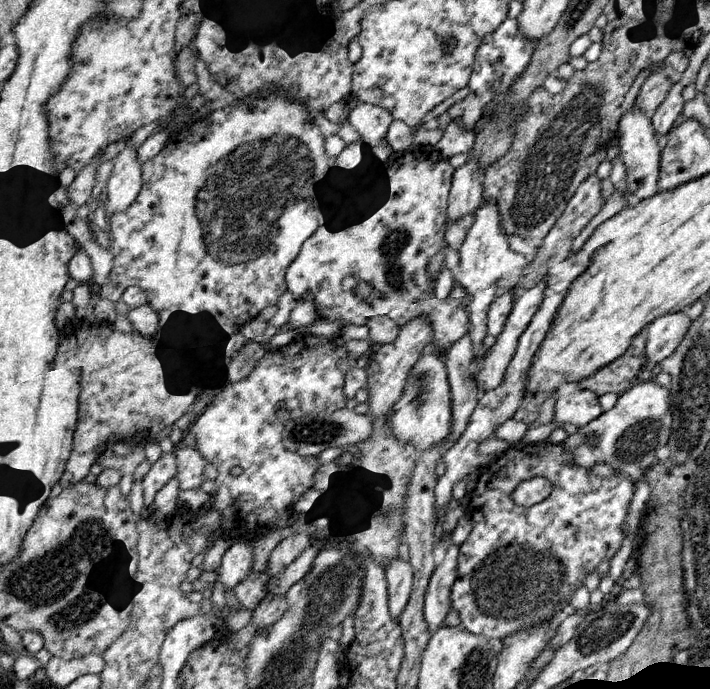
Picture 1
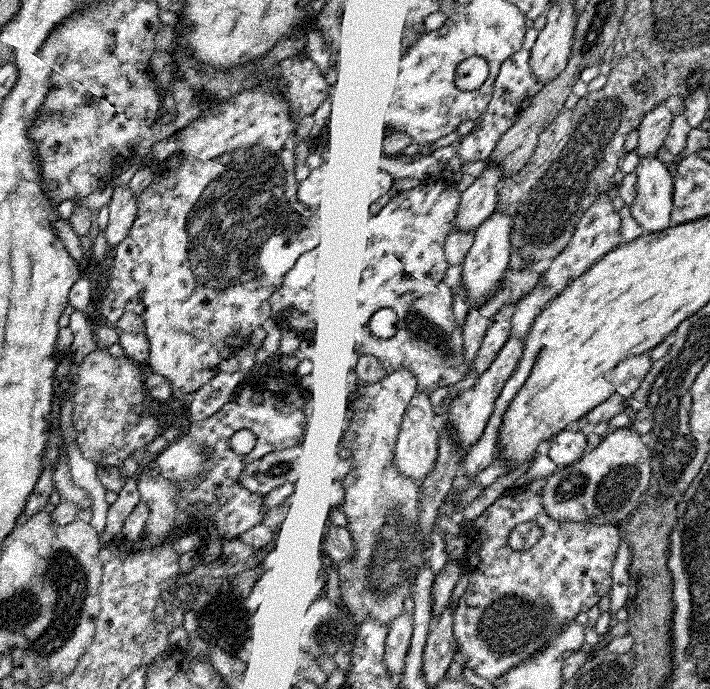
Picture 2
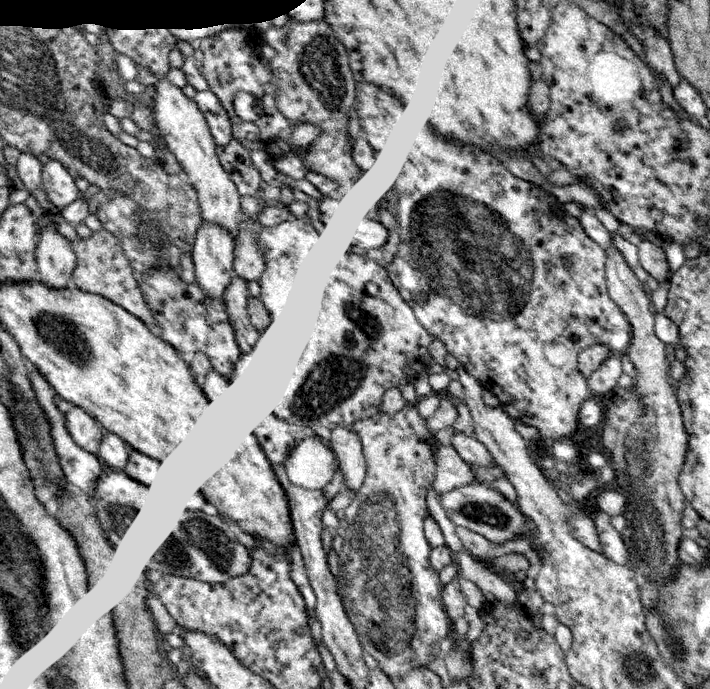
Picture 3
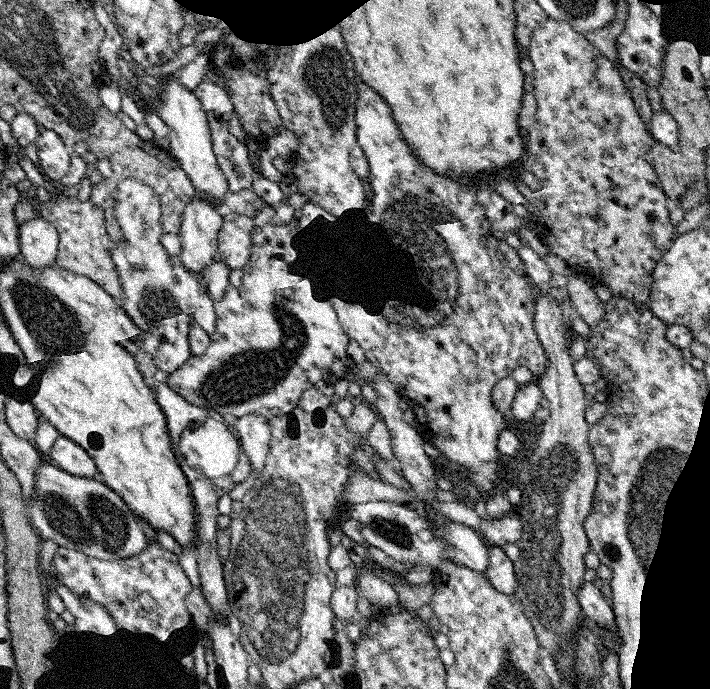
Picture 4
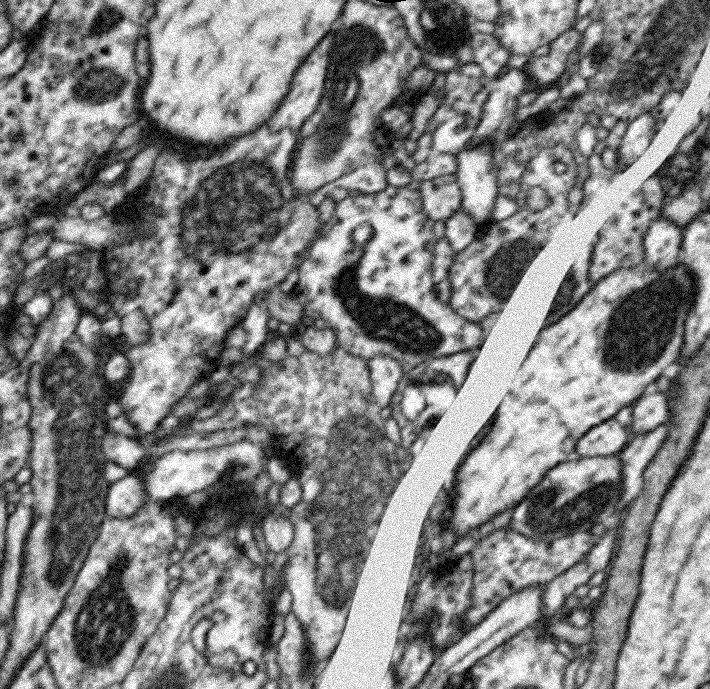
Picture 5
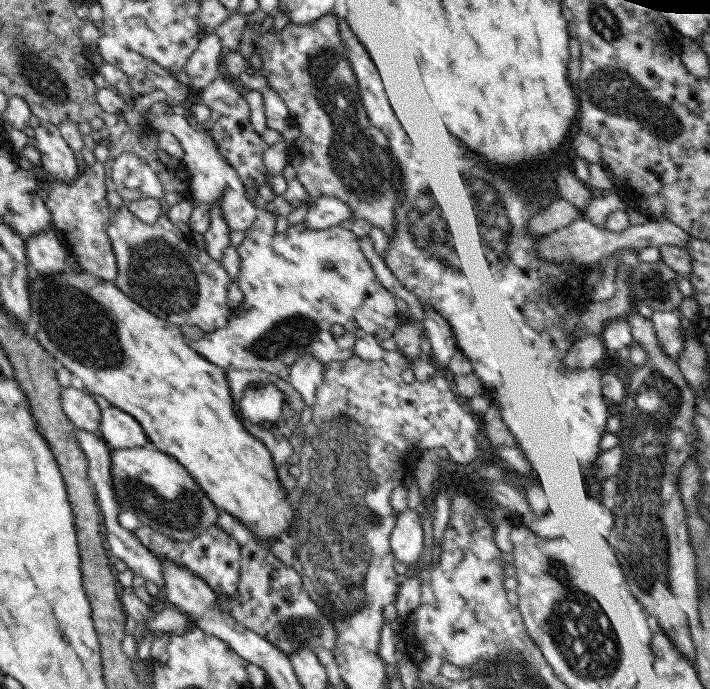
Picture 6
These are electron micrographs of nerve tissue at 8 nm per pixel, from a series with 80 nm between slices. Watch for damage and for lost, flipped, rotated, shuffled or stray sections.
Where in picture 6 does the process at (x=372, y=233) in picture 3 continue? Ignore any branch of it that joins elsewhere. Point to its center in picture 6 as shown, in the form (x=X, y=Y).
(x=324, y=213)

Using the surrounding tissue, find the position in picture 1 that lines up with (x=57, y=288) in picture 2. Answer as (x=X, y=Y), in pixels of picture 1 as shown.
(x=52, y=265)

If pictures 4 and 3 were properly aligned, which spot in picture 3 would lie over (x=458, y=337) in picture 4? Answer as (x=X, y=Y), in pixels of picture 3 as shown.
(x=534, y=317)

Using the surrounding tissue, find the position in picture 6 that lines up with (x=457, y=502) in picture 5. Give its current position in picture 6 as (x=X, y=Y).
(x=265, y=492)

